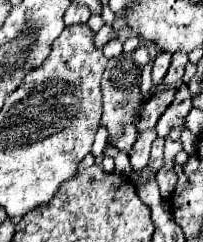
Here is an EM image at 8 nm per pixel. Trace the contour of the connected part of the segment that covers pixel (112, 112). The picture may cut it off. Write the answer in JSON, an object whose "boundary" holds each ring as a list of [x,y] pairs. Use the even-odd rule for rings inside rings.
{"boundary":[[[139,46],[135,52],[123,52],[121,56],[113,58],[107,62],[107,68],[103,72],[103,80],[101,80],[101,92],[103,92],[103,118],[101,118],[101,126],[107,128],[109,136],[107,142],[113,144],[115,148],[129,152],[139,136],[137,132],[137,108],[143,102],[143,94],[139,90],[139,82],[141,82],[141,68],[149,62],[149,50]]]}

